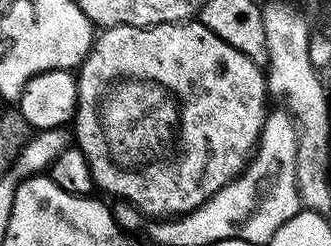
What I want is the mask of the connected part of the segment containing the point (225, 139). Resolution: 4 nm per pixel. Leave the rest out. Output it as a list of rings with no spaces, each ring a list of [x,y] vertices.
[[[198,22],[158,24],[152,28],[113,26],[102,29],[96,35],[89,54],[77,69],[77,106],[73,121],[73,140],[89,162],[89,170],[98,191],[108,192],[111,196],[120,196],[121,199],[136,204],[147,216],[178,218],[213,198],[217,190],[237,179],[243,169],[250,164],[251,157],[259,146],[259,135],[263,133],[263,125],[268,119],[267,100],[269,101],[269,93],[264,69],[254,64],[241,50],[229,46],[229,42],[217,38],[217,34],[213,34],[213,30],[209,30],[203,24]]]

